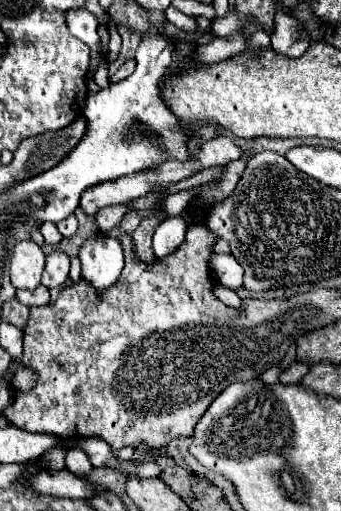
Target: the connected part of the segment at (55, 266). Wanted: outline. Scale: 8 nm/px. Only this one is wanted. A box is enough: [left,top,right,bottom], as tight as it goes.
[41,250,71,288]

